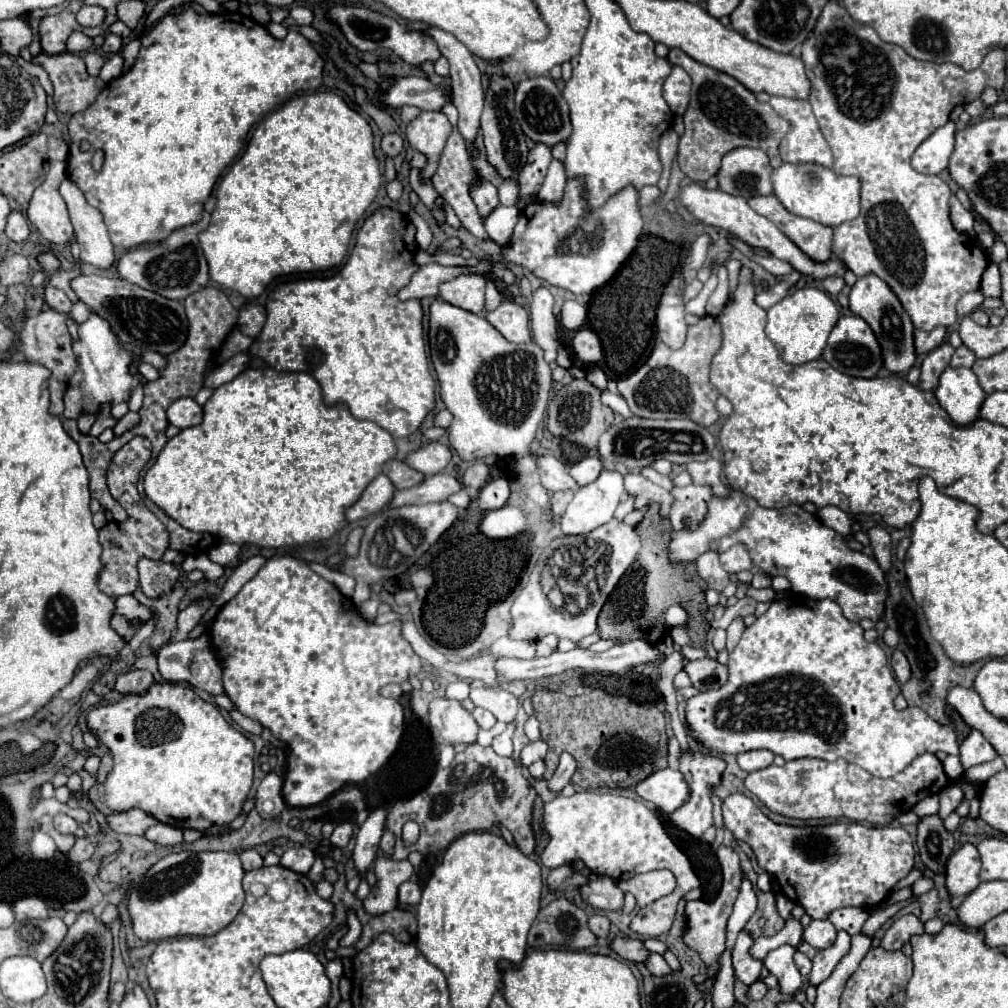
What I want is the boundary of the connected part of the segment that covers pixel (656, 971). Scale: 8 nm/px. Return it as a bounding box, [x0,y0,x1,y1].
[645,954,671,976]

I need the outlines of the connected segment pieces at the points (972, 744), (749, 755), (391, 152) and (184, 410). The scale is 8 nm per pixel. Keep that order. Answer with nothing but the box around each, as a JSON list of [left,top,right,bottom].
[[959,730,997,768],[737,750,775,772],[381,134,403,156],[167,398,203,428]]

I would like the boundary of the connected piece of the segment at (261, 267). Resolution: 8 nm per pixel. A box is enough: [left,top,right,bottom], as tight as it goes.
[199,92,382,300]

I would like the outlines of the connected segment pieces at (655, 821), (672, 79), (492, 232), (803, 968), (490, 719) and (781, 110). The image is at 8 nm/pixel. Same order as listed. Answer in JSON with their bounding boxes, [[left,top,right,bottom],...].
[[541,792,699,938],[663,66,691,116],[485,206,521,244],[793,950,812,977],[471,708,497,730],[769,96,831,168]]

